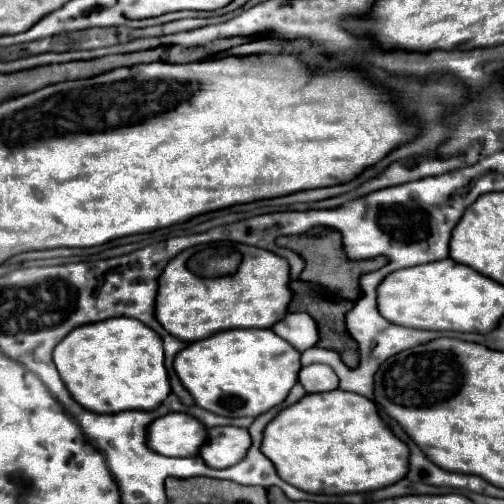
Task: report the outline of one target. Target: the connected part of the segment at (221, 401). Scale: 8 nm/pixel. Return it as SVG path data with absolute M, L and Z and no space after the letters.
M249 328L249 330L223 330L205 340L187 344L187 348L183 348L175 356L173 368L175 368L181 384L193 396L197 406L201 406L213 414L219 414L219 416L251 416L251 418L255 418L285 400L287 392L297 382L301 364L299 364L299 352L295 348L291 348L291 344L287 344L283 338L275 336L275 332Z

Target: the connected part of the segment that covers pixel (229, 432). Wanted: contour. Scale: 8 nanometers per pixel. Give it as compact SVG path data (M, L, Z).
M217 426L207 430L207 440L199 448L199 456L211 468L229 468L247 454L249 446L251 436L245 428Z

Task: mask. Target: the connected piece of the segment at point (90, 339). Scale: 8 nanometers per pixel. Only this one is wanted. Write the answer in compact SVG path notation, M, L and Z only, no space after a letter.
M111 318L95 324L85 324L71 330L53 350L53 362L71 396L87 410L97 414L117 414L125 410L153 410L171 392L167 370L163 364L163 342L151 328L135 318Z

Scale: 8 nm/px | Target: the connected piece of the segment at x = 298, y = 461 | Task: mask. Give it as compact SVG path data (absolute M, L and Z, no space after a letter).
M331 390L323 394L305 394L299 402L283 408L263 430L261 452L273 462L279 476L295 488L315 494L345 494L349 490L335 492L335 488L357 488L351 492L369 492L391 486L405 478L409 468L409 448L401 442L389 426L381 420L373 400L343 390Z

